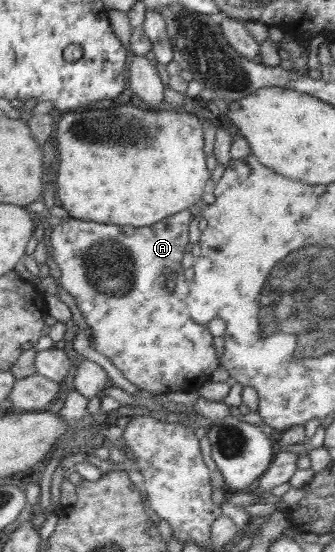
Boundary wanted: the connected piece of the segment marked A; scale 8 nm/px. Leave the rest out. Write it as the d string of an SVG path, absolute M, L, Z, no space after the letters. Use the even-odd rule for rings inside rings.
M190 209L144 227L108 225L68 217L49 227L47 232L49 251L60 268L59 281L74 297L91 329L91 347L108 357L139 390L150 390L156 395L172 391L198 392L204 383L211 381L212 372L220 365L208 327L192 323L186 313L189 283L185 281L182 260L188 247L188 227L192 219ZM170 277L174 277L176 284L172 293L166 289Z

